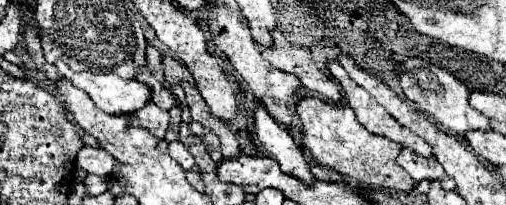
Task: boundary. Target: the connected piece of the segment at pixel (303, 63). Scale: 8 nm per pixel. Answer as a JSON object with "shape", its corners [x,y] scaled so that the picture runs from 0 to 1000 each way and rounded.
{"shape":[[[542,141],[538,151],[542,180],[542,229],[514,229],[522,288],[530,288],[545,337],[565,346],[585,366],[589,385],[597,385],[597,415],[613,444],[656,444],[660,424],[660,385],[652,385],[652,346],[648,346],[648,307],[644,307],[644,346],[636,346],[636,327],[628,327],[628,307],[617,288],[613,249],[589,220],[577,220],[557,151]]]}

